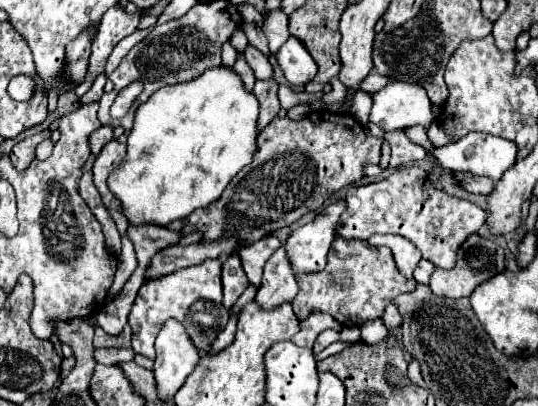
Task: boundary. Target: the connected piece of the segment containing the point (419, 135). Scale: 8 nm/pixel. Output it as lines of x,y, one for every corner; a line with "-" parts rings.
413,126
413,128
405,130
405,134
407,134
407,138
409,138
411,142
415,142
415,144
423,146
423,148
425,148
427,152
429,152
429,150
433,150
433,144
429,142
429,138
427,138
427,132
425,132
425,128
421,128
421,126

